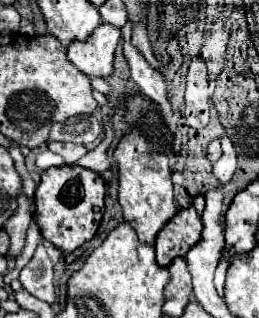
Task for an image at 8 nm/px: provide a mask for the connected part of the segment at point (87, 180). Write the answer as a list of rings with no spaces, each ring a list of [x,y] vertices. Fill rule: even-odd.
[[[60,166],[48,168],[42,174],[42,182],[36,188],[36,220],[42,230],[42,238],[50,240],[64,252],[72,252],[84,242],[88,242],[100,224],[100,216],[94,206],[104,206],[106,186],[104,178],[82,166]]]

